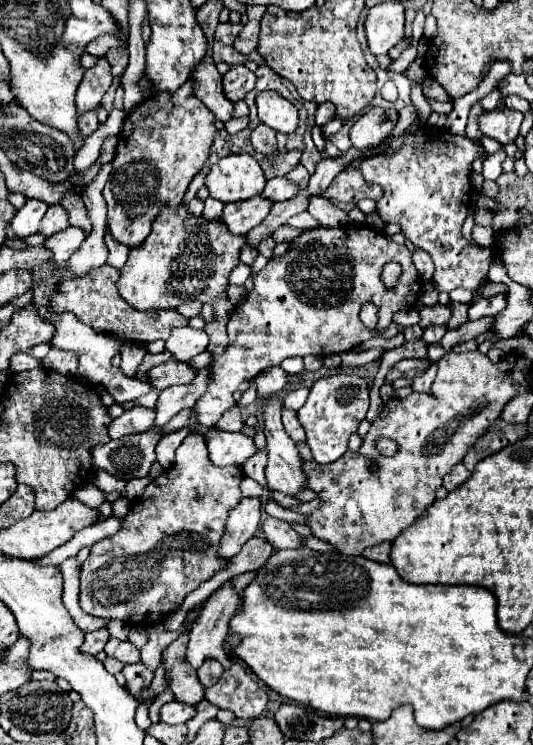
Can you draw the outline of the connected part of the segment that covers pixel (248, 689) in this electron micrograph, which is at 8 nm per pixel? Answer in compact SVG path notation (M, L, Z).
M236 633L226 635L224 639L224 651L230 657L230 669L222 673L218 683L210 689L206 689L206 699L220 709L230 709L236 713L236 717L242 719L256 719L262 715L268 695L258 687L258 683L250 677L250 673L238 663L238 657L234 655L234 647L240 641Z

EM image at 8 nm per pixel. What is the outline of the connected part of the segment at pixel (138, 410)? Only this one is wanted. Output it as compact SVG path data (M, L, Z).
M134 405L132 409L124 411L120 417L116 417L108 425L108 433L110 433L112 439L120 439L120 437L126 437L126 435L132 435L132 433L144 433L144 431L148 431L152 427L154 415L156 415L154 409Z

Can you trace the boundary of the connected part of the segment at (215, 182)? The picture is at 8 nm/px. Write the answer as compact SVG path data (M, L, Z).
M228 155L220 159L206 177L206 187L210 189L210 197L234 203L244 201L264 191L266 177L262 167L250 155Z

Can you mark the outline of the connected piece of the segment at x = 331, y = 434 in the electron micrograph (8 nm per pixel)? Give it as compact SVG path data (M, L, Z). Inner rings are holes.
M336 373L314 381L306 405L302 405L298 411L298 421L306 431L306 443L312 449L316 463L332 463L346 453L350 435L356 433L360 421L366 417L370 403L368 395L368 381L356 373Z

